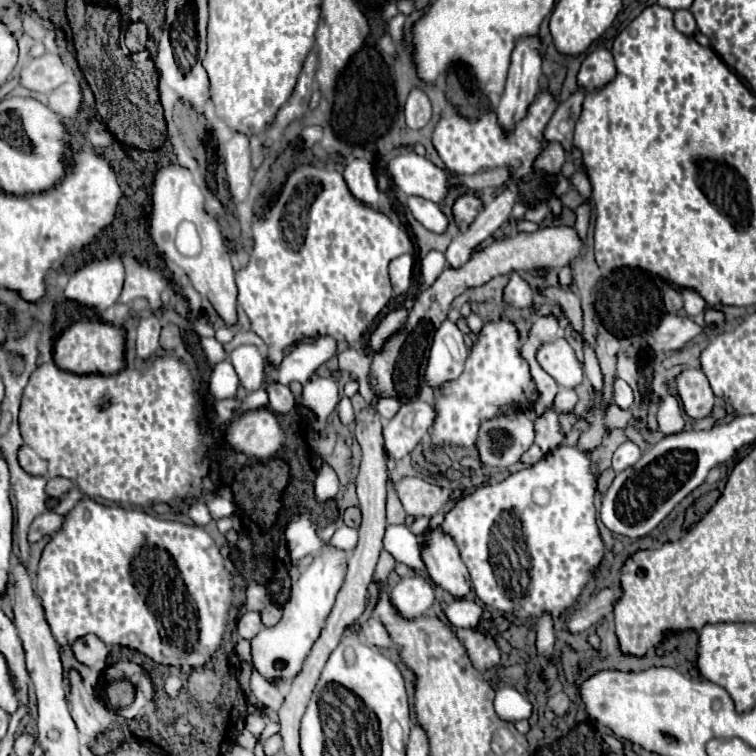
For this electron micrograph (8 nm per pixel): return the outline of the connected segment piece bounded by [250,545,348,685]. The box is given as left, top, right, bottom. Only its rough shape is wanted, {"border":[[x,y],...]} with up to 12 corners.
{"border":[[324,545],[290,587],[280,621],[250,639],[252,665],[292,683],[346,575]]}

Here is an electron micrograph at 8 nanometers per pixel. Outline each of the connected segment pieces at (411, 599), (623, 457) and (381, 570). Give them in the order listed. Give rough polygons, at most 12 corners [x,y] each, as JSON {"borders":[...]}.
{"borders":[[[406,577],[390,591],[400,617],[422,617],[434,589],[422,577]],[[632,441],[622,443],[612,457],[616,473],[640,459],[640,449]],[[388,551],[380,553],[376,567],[376,581],[394,569],[394,557]]]}

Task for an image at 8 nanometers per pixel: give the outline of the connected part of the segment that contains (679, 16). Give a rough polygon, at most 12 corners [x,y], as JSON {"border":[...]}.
{"border":[[688,9],[674,11],[674,25],[694,35],[696,21]]}

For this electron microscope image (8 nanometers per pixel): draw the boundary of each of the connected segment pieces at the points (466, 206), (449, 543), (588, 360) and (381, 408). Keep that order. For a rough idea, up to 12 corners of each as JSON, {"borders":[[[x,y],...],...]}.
{"borders":[[[464,191],[452,205],[454,223],[460,231],[474,223],[482,209],[476,191]],[[440,529],[424,533],[422,559],[438,587],[462,599],[470,573]],[[584,345],[584,371],[596,393],[602,393],[602,371],[594,349]],[[380,397],[376,409],[382,419],[392,419],[398,409],[394,397]]]}

